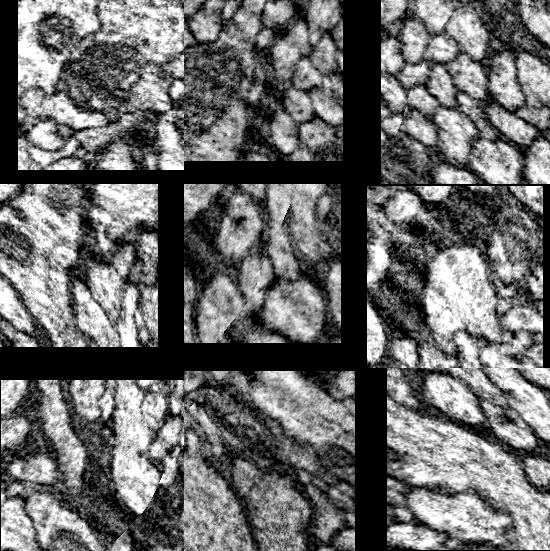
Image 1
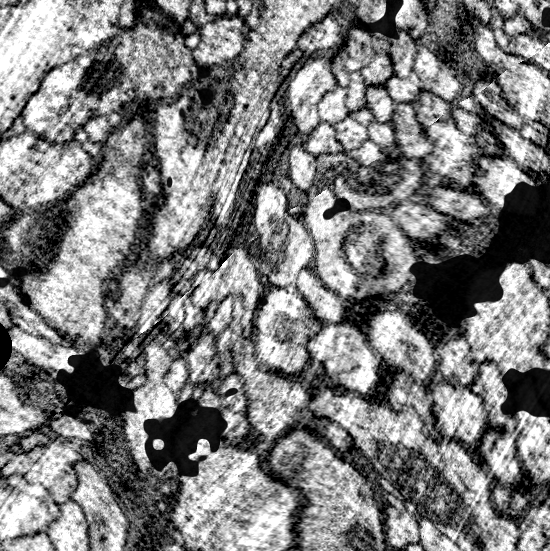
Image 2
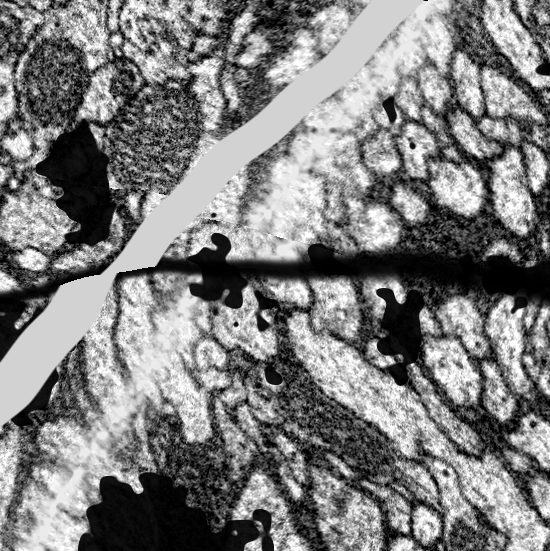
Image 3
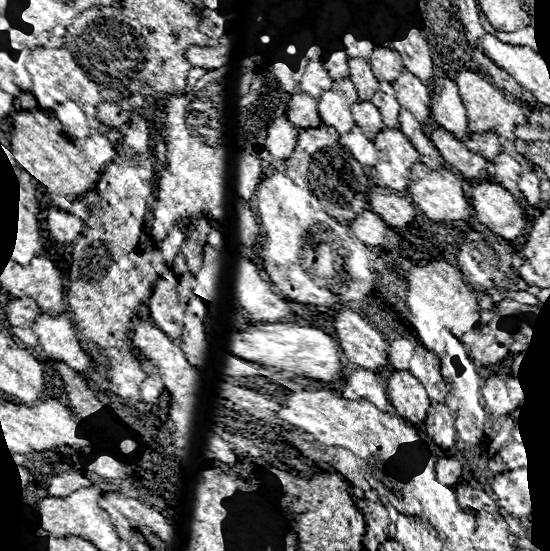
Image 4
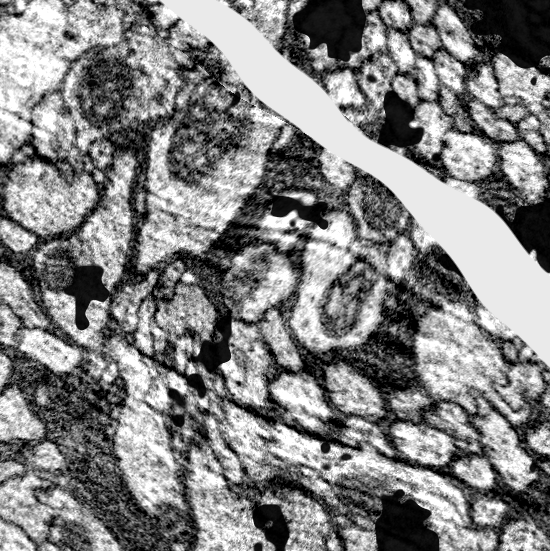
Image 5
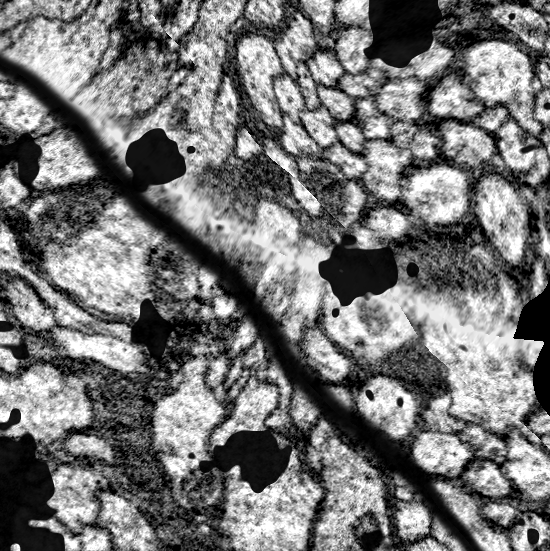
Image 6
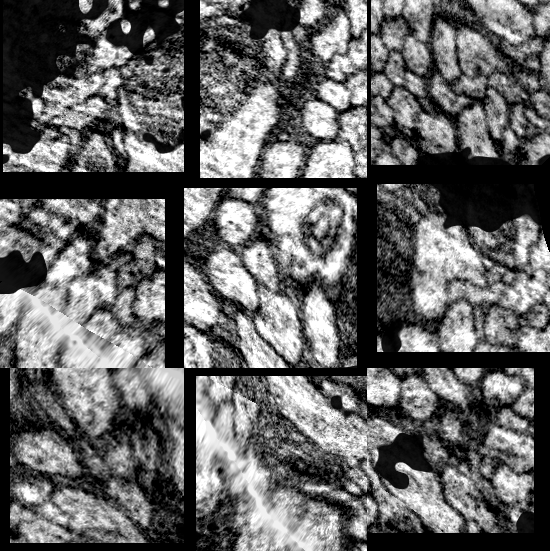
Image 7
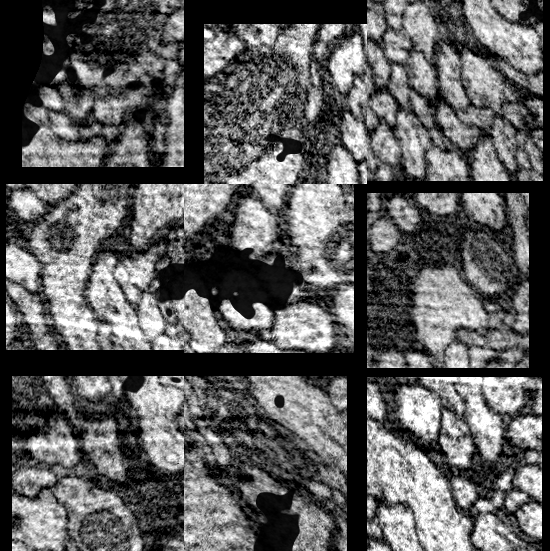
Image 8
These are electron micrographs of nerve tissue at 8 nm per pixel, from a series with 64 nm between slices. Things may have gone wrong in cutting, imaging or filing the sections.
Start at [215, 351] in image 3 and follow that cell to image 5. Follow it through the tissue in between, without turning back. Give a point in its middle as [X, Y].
[160, 399]

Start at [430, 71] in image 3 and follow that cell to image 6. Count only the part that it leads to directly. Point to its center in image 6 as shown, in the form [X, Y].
[403, 98]

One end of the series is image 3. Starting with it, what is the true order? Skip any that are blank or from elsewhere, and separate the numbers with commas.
3, 7, 8, 1, 4, 5, 2, 6

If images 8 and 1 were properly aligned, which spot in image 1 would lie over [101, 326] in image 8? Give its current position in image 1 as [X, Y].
[103, 392]

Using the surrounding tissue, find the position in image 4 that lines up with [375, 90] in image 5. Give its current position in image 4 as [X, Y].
[338, 119]

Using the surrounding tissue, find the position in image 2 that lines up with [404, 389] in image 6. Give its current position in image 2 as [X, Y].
[420, 330]

